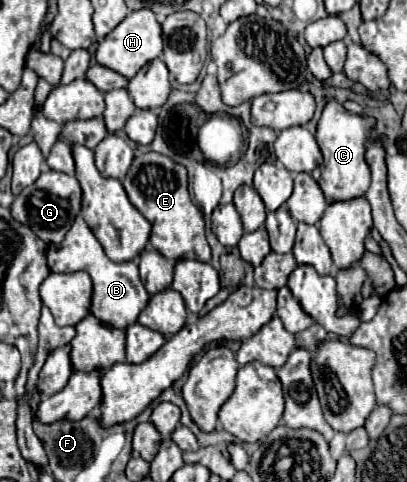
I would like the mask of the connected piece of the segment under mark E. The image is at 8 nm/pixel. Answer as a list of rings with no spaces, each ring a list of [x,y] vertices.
[[[157,152],[139,154],[123,180],[123,188],[131,204],[151,222],[153,232],[149,242],[157,252],[175,260],[181,256],[181,250],[193,250],[199,262],[211,262],[211,248],[205,240],[205,220],[201,210],[191,202],[185,166]]]

